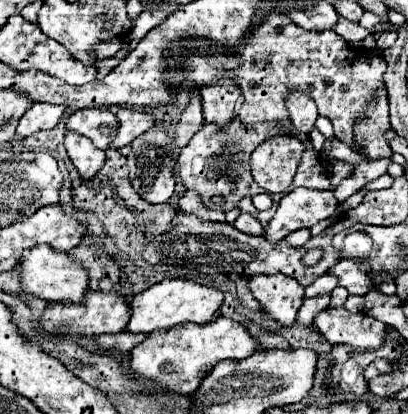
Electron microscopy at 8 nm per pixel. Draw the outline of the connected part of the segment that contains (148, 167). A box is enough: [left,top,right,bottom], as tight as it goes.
[127,127,179,203]

